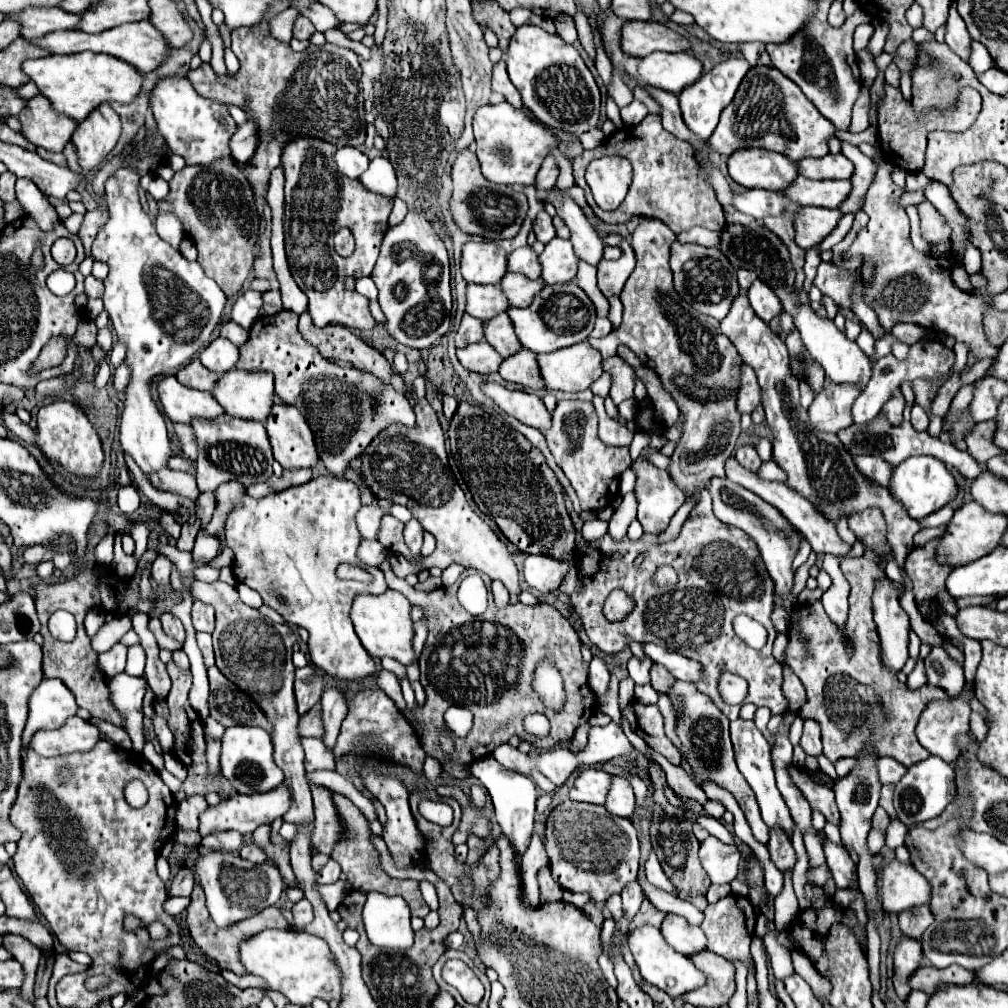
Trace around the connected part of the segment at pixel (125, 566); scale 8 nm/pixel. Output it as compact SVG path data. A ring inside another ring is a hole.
M116 534L116 542L114 542L114 558L111 566L120 578L131 577L137 568L137 561L134 556L127 556L122 549L121 534Z

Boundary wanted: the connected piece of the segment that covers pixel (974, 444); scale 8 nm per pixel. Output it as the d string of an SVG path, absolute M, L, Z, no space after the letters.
M988 420L974 426L974 434L966 438L968 452L978 464L986 464L992 456L998 456L1004 452L994 444L994 432L996 432L996 420Z

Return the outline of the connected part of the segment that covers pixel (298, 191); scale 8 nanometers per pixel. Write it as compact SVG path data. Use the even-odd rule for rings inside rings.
M292 138L282 148L282 166L286 176L286 206L284 206L284 234L286 234L286 256L290 264L292 278L300 286L300 290L308 296L308 312L316 326L328 326L328 324L340 324L346 328L374 328L374 318L368 310L368 300L344 286L344 280L350 278L370 276L378 259L378 250L382 244L382 238L388 230L388 214L392 210L392 198L374 194L362 186L360 180L350 180L342 176L336 166L332 154L326 154L328 146L324 148L324 140L310 140L310 138ZM342 226L352 226L352 234L356 240L356 252L348 258L342 258L334 250L334 234Z

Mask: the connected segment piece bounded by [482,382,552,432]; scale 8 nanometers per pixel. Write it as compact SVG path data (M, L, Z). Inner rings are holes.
M486 384L482 386L484 394L488 398L492 398L506 414L518 418L522 424L534 426L540 432L546 432L550 428L550 420L552 416L548 414L544 402L540 396L536 394L526 394L526 392L518 392L518 390L508 390L500 384Z

